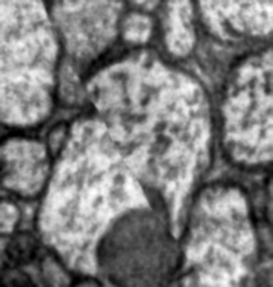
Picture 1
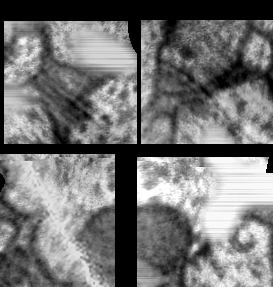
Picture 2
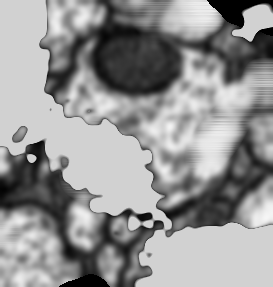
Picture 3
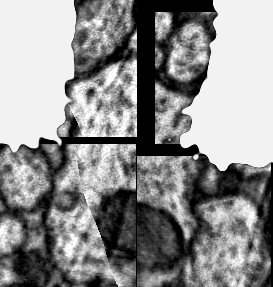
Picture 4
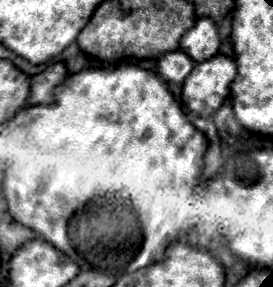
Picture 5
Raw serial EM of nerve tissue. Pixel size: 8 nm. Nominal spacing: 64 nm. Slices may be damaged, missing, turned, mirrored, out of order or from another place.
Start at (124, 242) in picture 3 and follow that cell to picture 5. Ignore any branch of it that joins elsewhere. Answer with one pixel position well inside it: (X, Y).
(174, 68)

